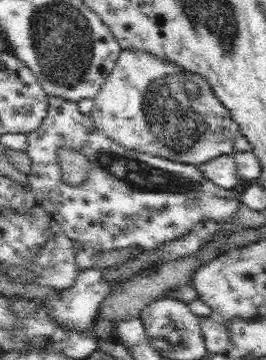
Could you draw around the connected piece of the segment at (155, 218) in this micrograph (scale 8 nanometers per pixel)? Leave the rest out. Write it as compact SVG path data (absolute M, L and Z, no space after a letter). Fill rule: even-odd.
M56 96L49 97L48 114L46 114L46 117L47 118L44 118L44 122L42 122L42 126L26 135L26 144L28 145L26 146L26 152L28 152L31 160L31 171L28 176L29 186L31 187L31 191L35 194L35 199L38 204L42 205L46 211L48 211L48 214L52 216L53 221L59 225L61 230L63 230L63 233L68 236L70 240L74 240L81 244L82 249L76 253L75 258L76 266L80 270L92 267L95 261L94 256L100 251L105 252L117 248L128 248L130 246L142 246L144 249L156 249L160 247L163 242L182 237L186 233L191 232L200 220L210 219L214 220L216 223L227 223L235 218L238 208L240 208L240 194L234 194L232 189L222 188L221 186L214 184L211 180L208 180L197 165L173 162L166 158L159 158L147 153L140 153L136 150L120 147L116 141L112 141L111 138L108 138L101 130L97 129L91 114L80 113L79 105L76 101L68 101ZM61 148L72 148L73 150L80 152L86 159L88 159L88 161L90 161L91 169L88 171L84 182L81 182L77 187L69 185L61 177L59 163L57 162L57 154Z

